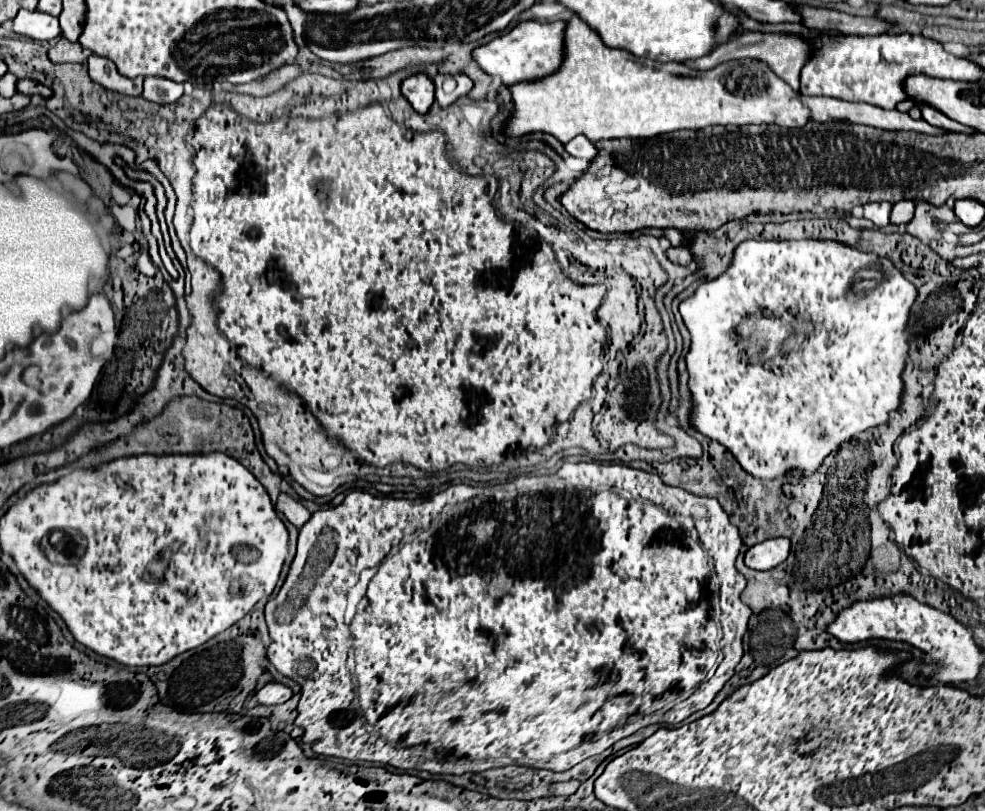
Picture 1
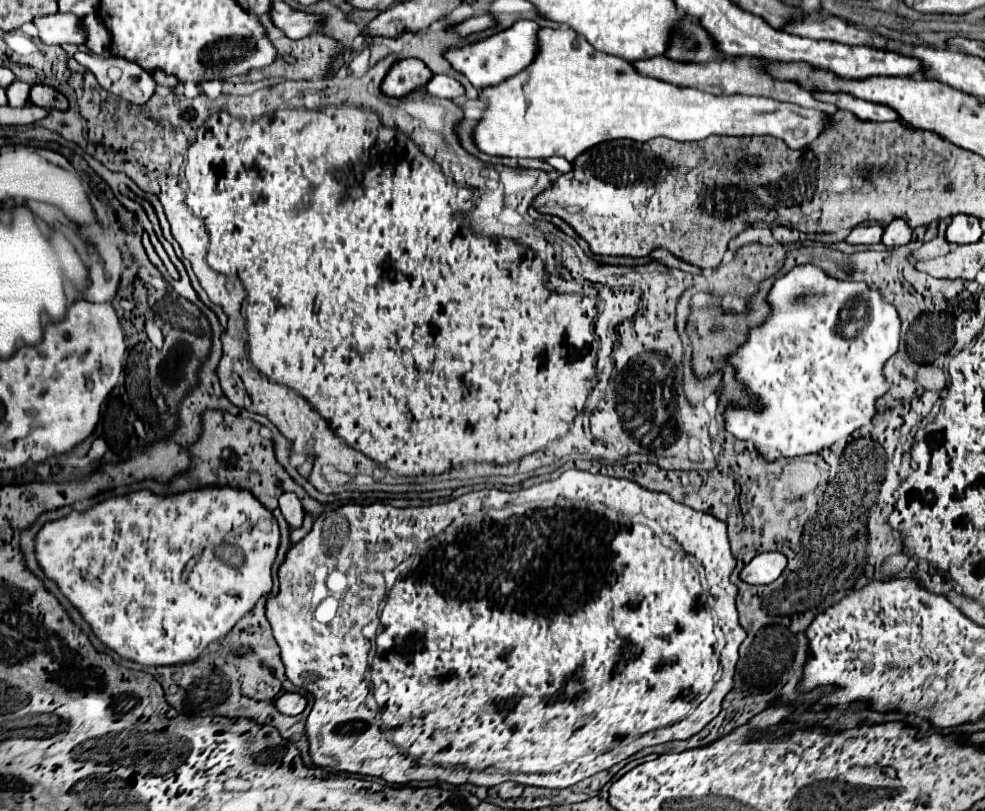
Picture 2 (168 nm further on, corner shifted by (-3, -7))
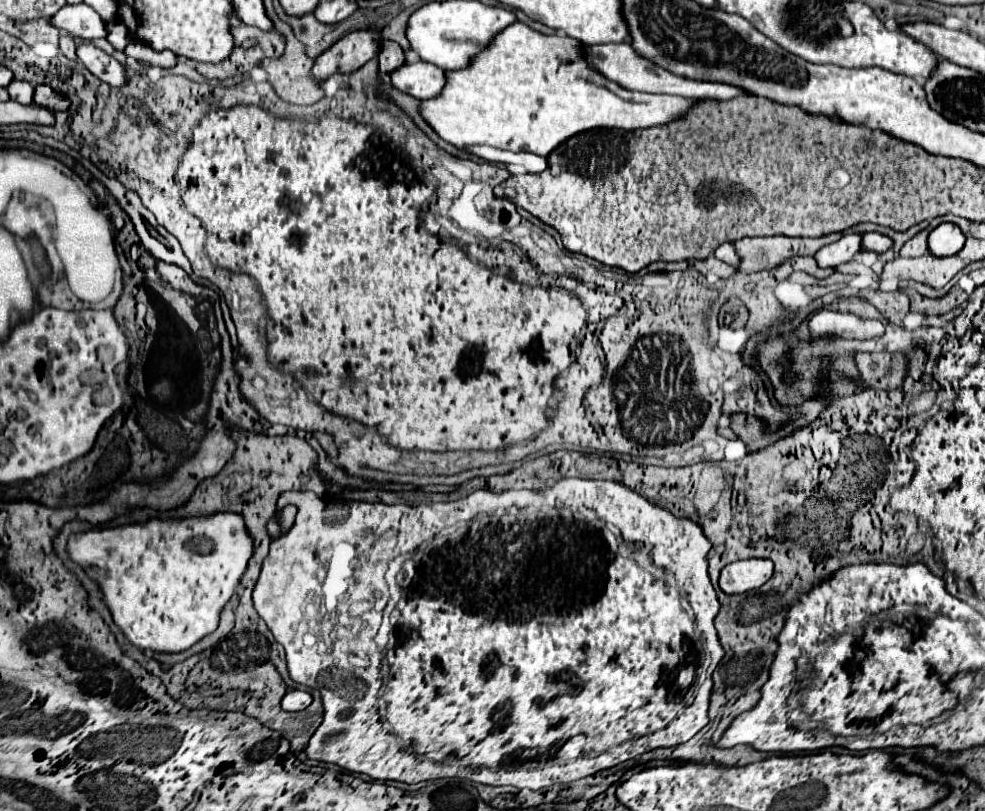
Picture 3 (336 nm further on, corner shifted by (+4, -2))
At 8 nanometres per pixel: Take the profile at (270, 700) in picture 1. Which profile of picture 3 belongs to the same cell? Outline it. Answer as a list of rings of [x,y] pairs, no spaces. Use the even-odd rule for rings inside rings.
[[[290,690],[284,698],[282,698],[282,708],[288,712],[298,712],[304,710],[312,704],[312,696],[308,692],[302,690]]]

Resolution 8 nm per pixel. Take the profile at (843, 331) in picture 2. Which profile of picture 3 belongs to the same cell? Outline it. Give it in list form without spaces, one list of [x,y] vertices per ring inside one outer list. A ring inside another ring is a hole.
[[[820,310],[810,318],[812,338],[822,338],[826,334],[838,334],[840,338],[874,338],[882,336],[884,326],[878,320],[860,320],[854,314]]]

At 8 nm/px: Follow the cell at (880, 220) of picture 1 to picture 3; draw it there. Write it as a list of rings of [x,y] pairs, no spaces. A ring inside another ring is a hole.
[[[844,234],[838,242],[824,246],[814,254],[814,260],[820,268],[836,268],[848,262],[860,250],[860,234]]]

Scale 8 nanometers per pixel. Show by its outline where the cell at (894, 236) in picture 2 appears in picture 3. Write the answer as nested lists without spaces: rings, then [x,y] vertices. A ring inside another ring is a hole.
[[[870,232],[870,234],[864,234],[862,236],[862,244],[860,244],[862,252],[874,252],[874,254],[882,254],[886,250],[892,248],[892,240],[888,236],[882,236],[882,234],[876,234],[876,232]]]

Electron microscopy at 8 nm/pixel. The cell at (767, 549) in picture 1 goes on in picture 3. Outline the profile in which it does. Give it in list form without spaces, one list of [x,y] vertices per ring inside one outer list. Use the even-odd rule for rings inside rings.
[[[762,558],[732,562],[720,572],[720,588],[724,594],[744,594],[760,588],[772,576],[772,562]]]

